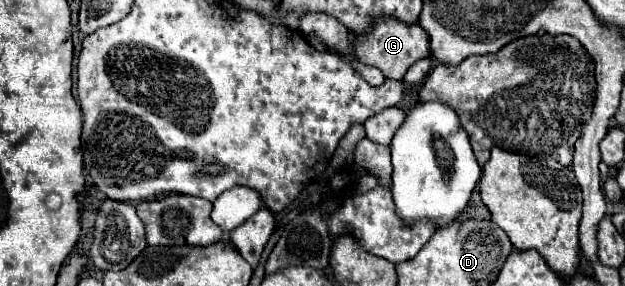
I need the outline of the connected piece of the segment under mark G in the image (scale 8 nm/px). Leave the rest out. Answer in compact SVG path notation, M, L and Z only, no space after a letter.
M395 19L377 21L367 37L355 35L353 45L355 45L355 55L359 57L361 63L381 69L381 73L389 79L403 79L405 71L413 63L417 63L423 57L429 57L429 53L431 53L429 51L429 37L419 25L407 25L407 23L395 21Z

